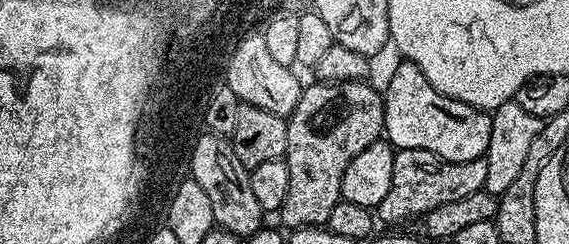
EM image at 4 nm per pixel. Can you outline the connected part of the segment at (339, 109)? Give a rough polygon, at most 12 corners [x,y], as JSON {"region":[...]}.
{"region":[[372,82],[306,86],[288,116],[286,228],[328,224],[378,142]]}

